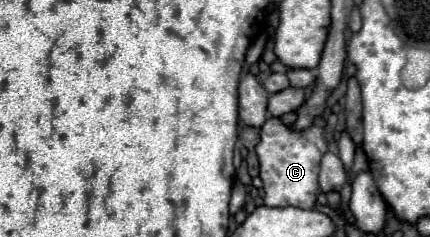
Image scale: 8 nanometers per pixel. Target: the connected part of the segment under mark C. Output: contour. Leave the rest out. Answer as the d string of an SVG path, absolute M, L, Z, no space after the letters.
M268 117L268 121L262 125L260 143L256 147L260 159L260 179L264 181L264 205L312 209L316 205L316 195L320 191L320 159L326 151L328 143L324 139L324 129L320 125L296 131L290 125L284 125L280 117Z

